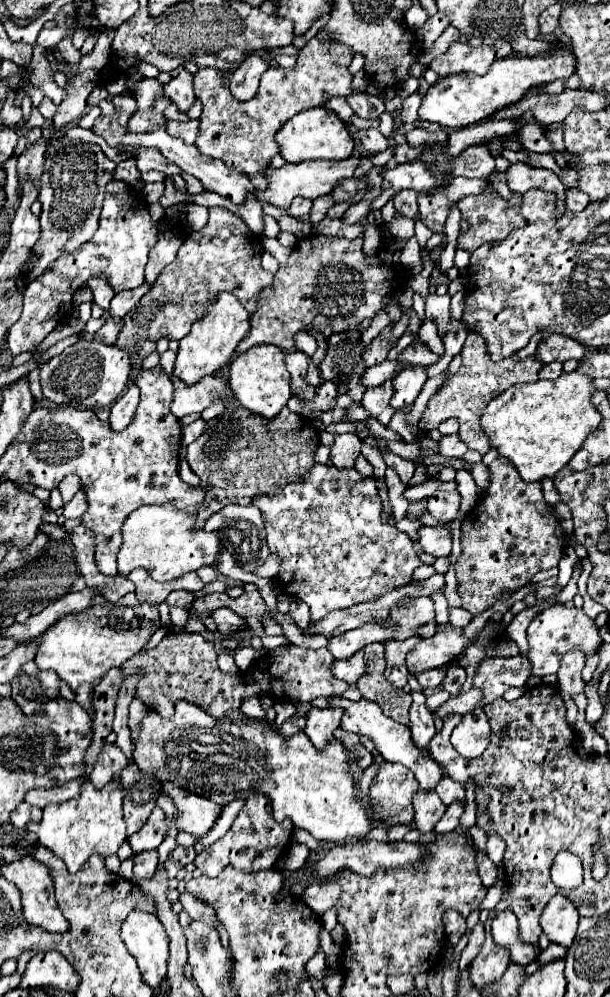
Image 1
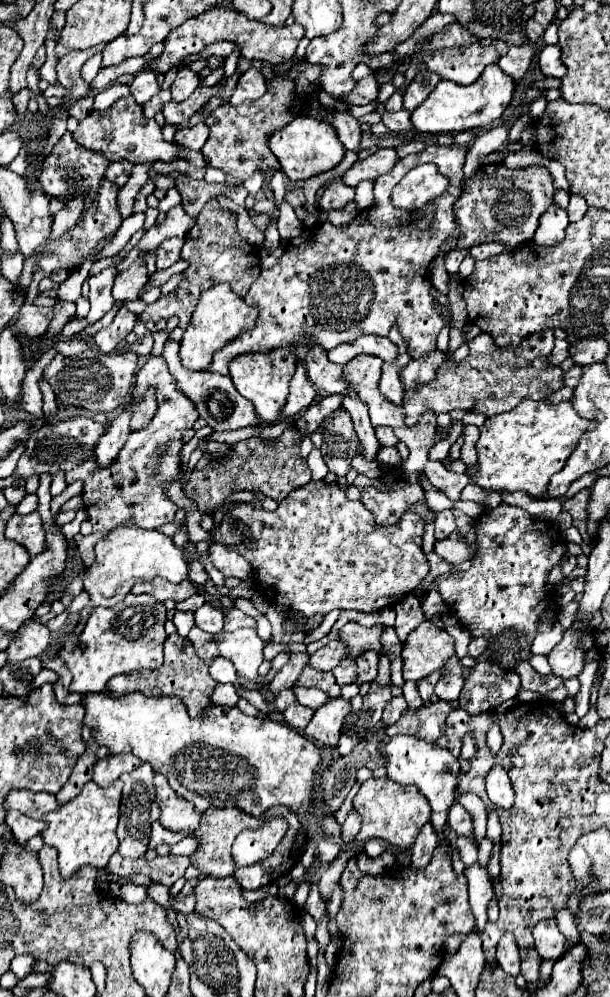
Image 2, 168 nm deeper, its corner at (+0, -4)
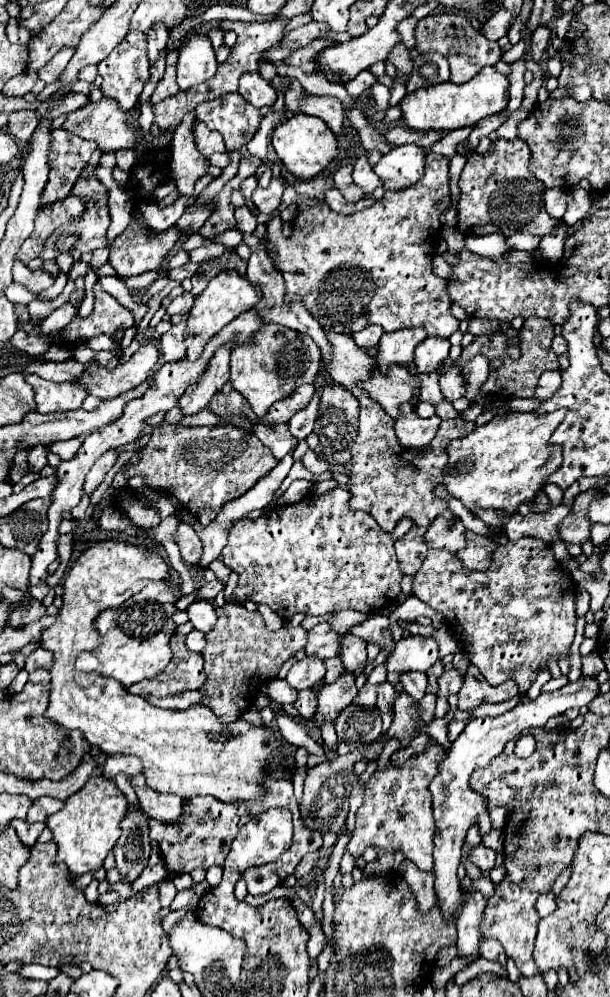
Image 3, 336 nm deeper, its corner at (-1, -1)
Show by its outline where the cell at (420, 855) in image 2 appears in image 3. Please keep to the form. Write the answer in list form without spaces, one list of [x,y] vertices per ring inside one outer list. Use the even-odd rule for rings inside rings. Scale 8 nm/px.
[[[403,861],[403,865],[399,867],[401,877],[405,877],[405,881],[409,883],[409,887],[413,889],[413,895],[417,899],[419,911],[427,913],[429,909],[433,909],[437,905],[437,895],[433,889],[433,873],[423,873],[419,871],[411,861]]]

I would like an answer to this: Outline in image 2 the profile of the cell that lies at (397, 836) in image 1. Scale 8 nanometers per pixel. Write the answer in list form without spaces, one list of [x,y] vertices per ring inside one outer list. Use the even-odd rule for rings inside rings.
[[[368,840],[366,846],[364,846],[364,852],[366,852],[370,858],[378,858],[384,850],[386,850],[386,844],[384,844],[382,840]]]

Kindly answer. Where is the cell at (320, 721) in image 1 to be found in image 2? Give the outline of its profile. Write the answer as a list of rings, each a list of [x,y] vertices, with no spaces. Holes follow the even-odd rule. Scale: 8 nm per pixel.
[[[334,698],[314,712],[310,724],[304,728],[304,734],[320,744],[334,748],[340,740],[342,722],[348,712],[350,712],[350,702],[344,698]]]

